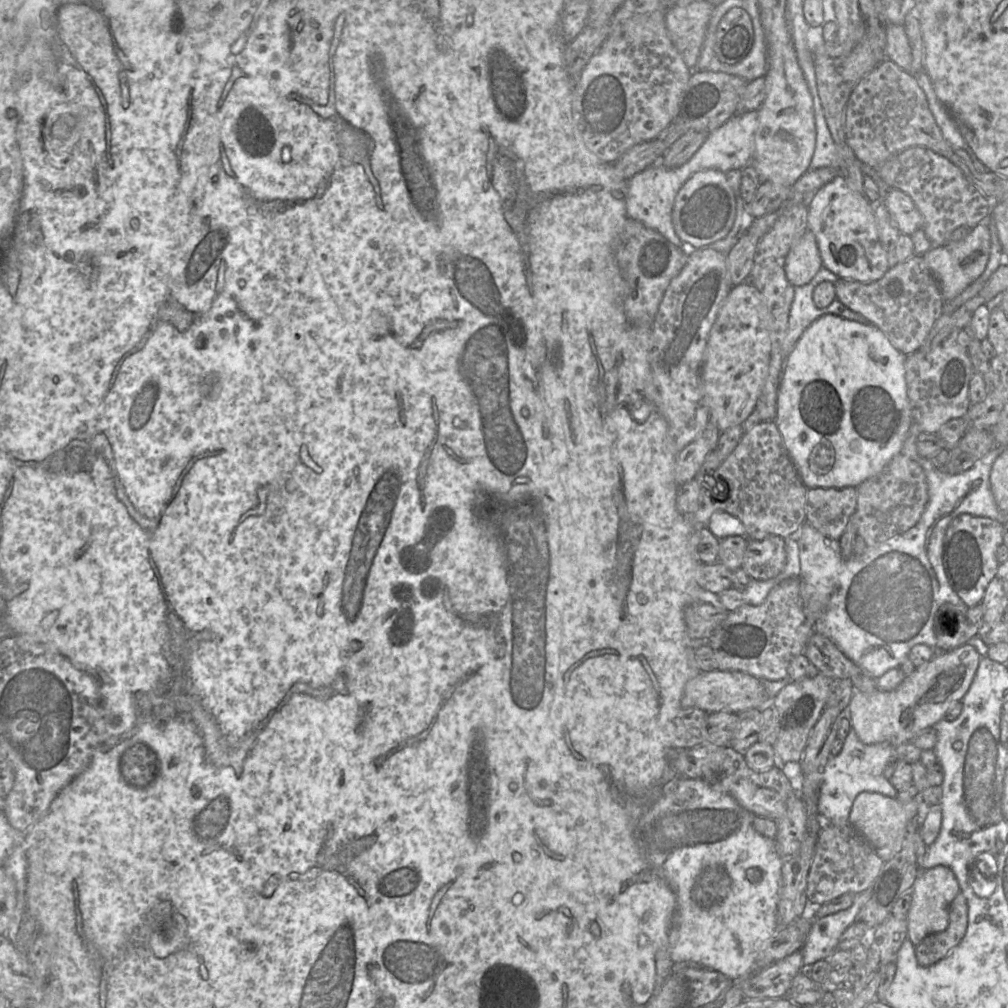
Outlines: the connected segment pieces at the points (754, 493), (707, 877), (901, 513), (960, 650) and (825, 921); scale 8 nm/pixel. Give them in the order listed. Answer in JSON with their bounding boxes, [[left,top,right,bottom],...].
[[688,421,808,539],[693,865,731,908],[854,454,929,547],[849,642,980,747],[800,886,873,967]]

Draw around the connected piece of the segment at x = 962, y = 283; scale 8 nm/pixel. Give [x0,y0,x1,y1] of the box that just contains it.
[923,217,991,302]

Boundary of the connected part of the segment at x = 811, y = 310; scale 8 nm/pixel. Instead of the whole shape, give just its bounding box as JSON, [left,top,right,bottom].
[784,266,839,360]

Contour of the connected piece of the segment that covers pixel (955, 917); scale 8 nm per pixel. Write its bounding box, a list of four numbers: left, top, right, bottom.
[915,892,968,966]

